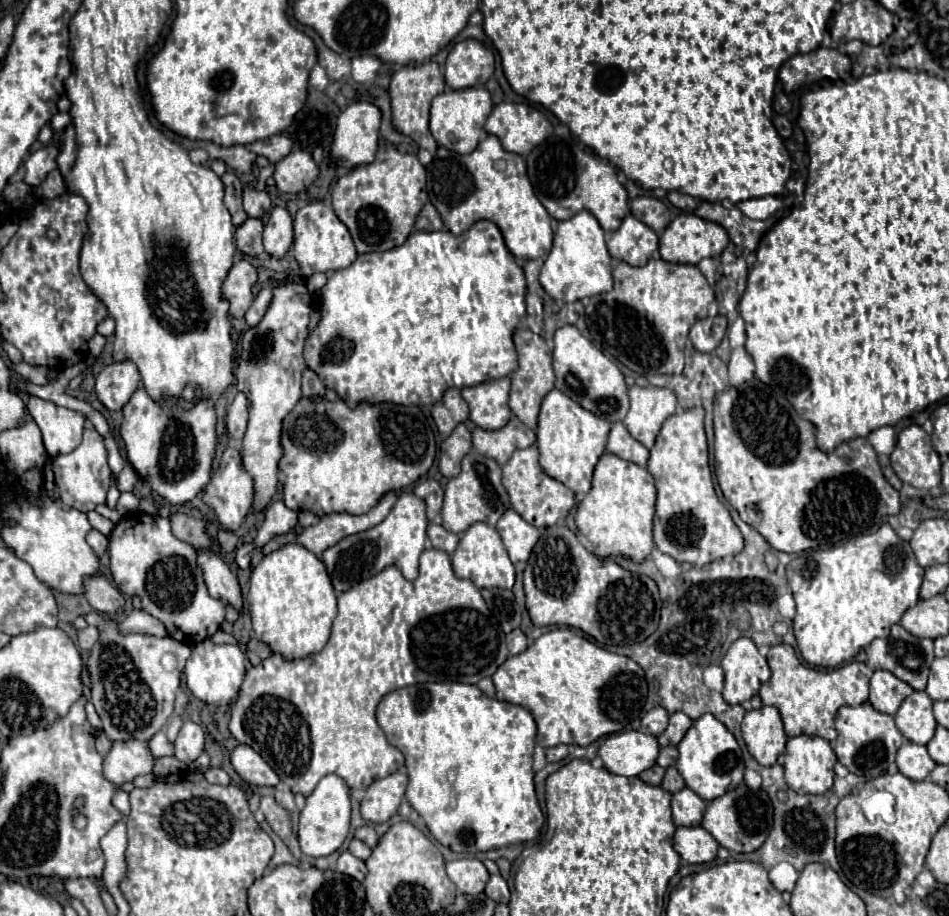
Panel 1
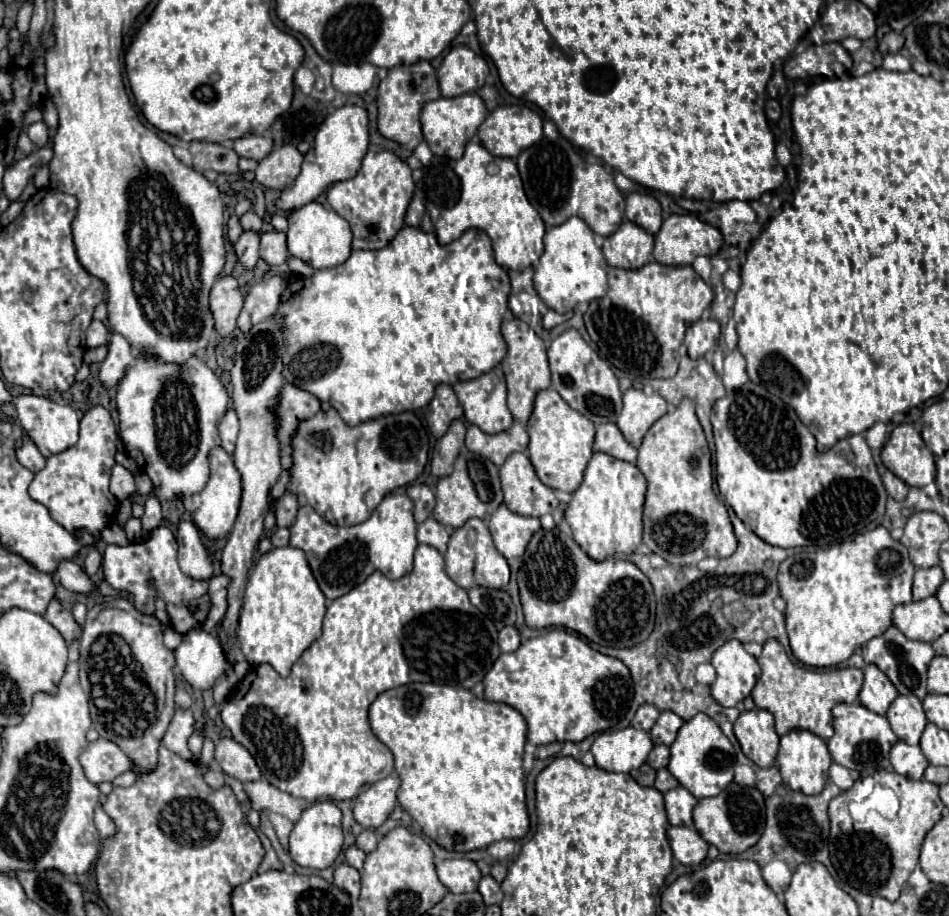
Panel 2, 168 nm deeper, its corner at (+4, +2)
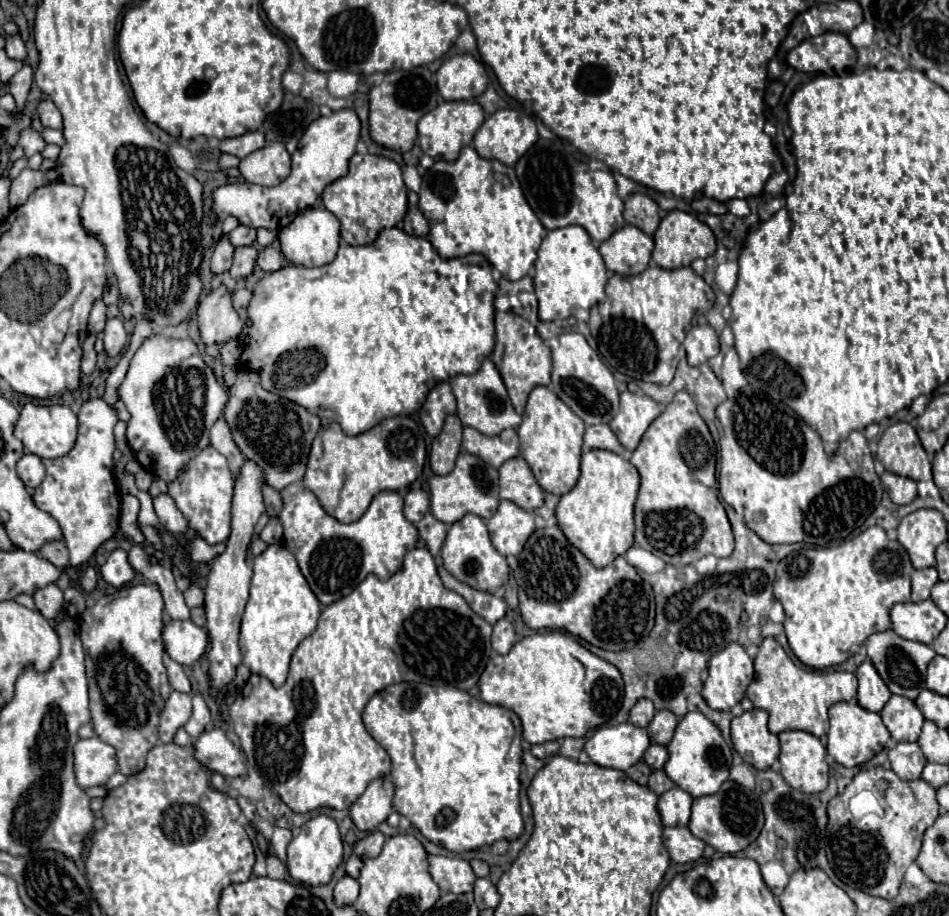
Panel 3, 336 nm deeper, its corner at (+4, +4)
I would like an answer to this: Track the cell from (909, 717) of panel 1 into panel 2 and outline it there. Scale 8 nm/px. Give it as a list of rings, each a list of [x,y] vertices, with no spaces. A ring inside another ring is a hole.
[[[912,693],[898,695],[896,701],[890,705],[886,719],[888,719],[892,731],[896,733],[896,737],[910,745],[918,745],[920,735],[928,723],[922,701]]]

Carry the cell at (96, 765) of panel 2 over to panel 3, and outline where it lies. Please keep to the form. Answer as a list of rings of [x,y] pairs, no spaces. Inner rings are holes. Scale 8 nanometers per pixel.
[[[100,737],[80,739],[74,745],[74,773],[82,789],[104,785],[116,769],[116,751]]]

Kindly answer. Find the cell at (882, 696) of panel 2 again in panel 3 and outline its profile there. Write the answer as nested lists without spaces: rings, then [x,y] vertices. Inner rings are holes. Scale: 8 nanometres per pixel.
[[[866,659],[858,669],[856,669],[856,677],[858,677],[858,703],[860,707],[878,713],[886,701],[890,699],[890,691],[886,687],[886,683],[880,679],[878,671],[872,667],[872,661]]]

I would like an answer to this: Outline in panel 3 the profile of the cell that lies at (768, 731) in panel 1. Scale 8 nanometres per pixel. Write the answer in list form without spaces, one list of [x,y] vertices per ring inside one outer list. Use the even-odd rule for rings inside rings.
[[[762,709],[744,711],[732,719],[732,743],[738,755],[754,769],[770,769],[778,757],[778,737],[766,727],[768,713]]]

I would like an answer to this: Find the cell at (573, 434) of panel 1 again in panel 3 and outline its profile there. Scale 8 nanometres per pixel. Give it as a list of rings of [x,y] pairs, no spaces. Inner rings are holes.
[[[536,387],[528,395],[528,403],[524,409],[524,421],[516,429],[520,439],[520,455],[532,469],[538,485],[554,495],[568,493],[578,477],[580,477],[580,453],[582,453],[582,437],[586,423],[572,413],[568,405],[564,405],[556,393],[548,387]]]

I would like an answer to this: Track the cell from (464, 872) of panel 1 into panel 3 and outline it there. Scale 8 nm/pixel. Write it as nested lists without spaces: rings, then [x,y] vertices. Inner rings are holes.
[[[430,855],[430,875],[444,893],[470,893],[476,875],[468,861],[460,857]]]

